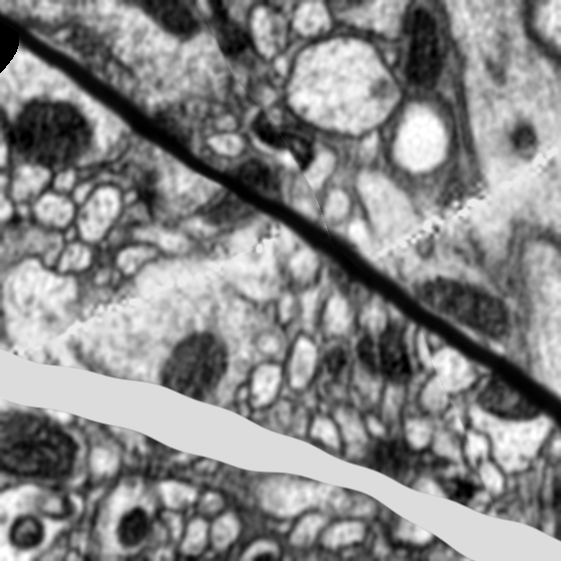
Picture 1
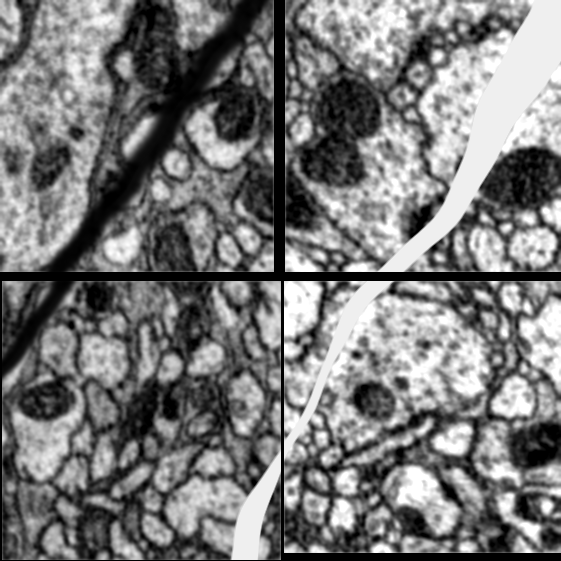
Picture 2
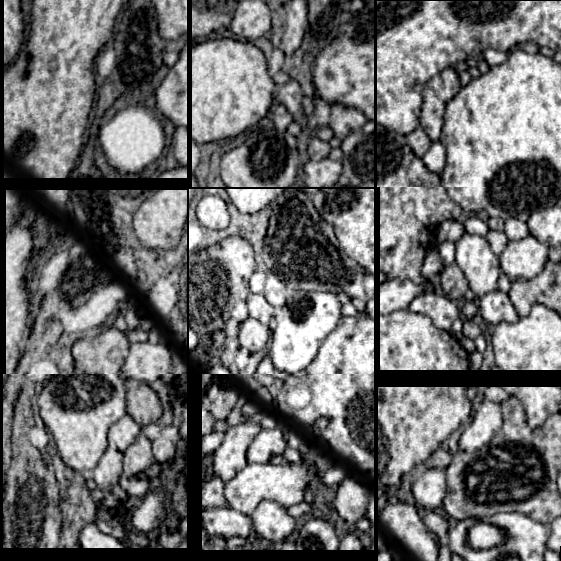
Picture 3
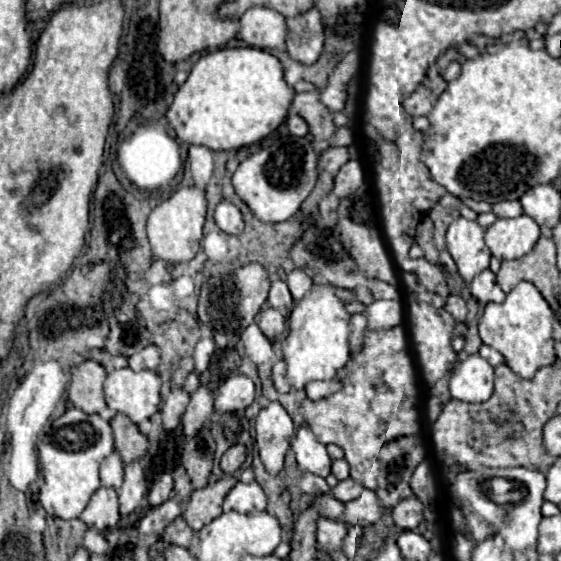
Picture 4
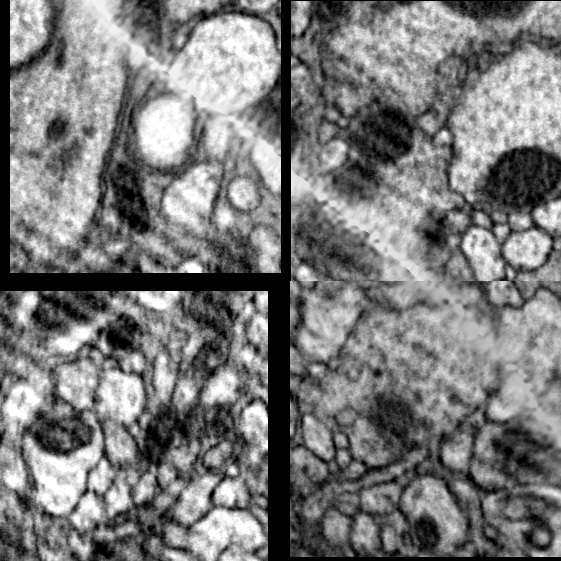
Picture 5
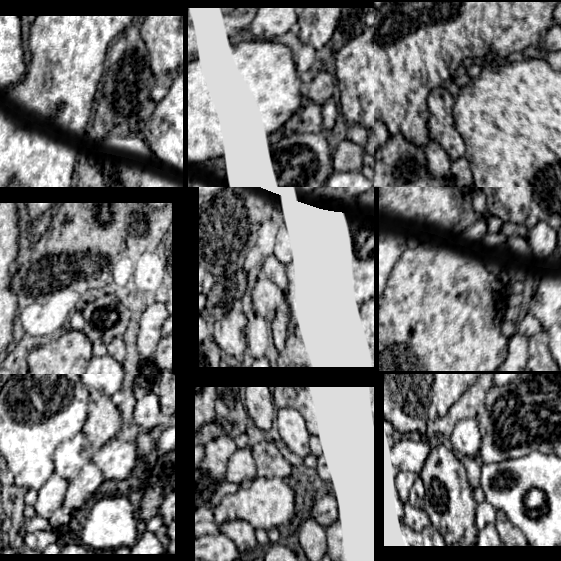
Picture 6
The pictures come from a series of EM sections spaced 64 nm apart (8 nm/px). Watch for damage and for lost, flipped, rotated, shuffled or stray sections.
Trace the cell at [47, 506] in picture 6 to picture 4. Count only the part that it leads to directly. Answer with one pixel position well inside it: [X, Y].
[103, 512]

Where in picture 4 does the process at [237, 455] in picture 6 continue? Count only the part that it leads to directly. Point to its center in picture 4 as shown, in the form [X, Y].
[247, 499]

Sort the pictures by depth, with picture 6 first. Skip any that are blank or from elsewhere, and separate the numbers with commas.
6, 1, 3, 5, 2, 4

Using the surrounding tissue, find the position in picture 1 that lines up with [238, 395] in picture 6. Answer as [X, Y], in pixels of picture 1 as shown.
[324, 356]

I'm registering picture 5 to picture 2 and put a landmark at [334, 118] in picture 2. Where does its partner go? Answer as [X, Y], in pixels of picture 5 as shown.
[367, 142]

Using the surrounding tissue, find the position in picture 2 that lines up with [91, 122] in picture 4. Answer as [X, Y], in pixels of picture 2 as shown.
[91, 106]

